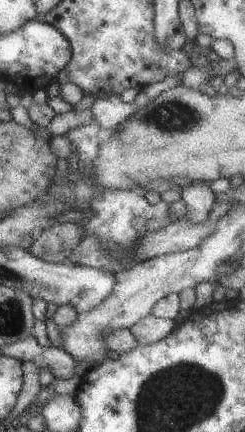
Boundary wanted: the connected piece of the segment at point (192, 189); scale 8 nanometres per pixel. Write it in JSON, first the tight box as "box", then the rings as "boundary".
{"box":[180,179,217,223],"boundary":[[[203,179],[189,180],[189,184],[182,188],[180,194],[187,204],[186,215],[192,223],[208,221],[208,212],[217,196],[212,191],[209,181]]]}

